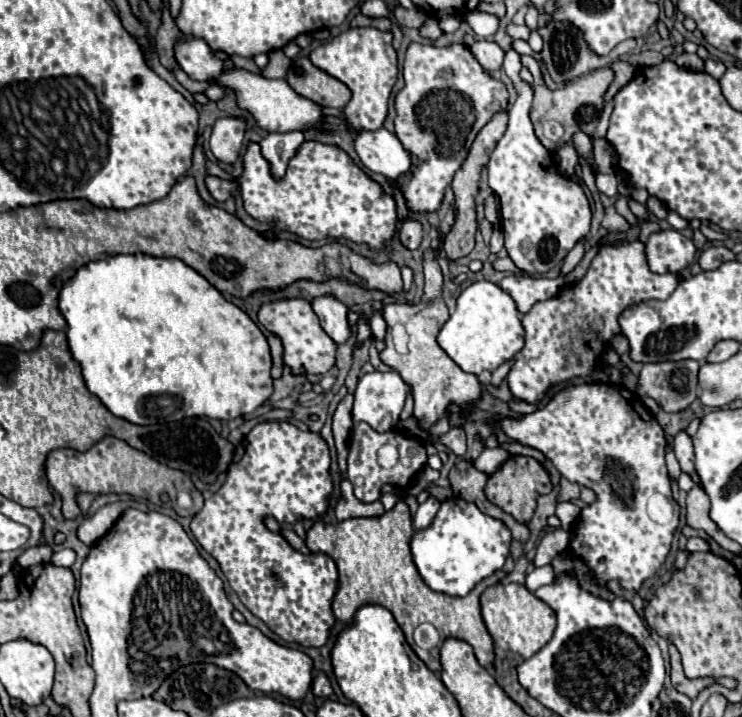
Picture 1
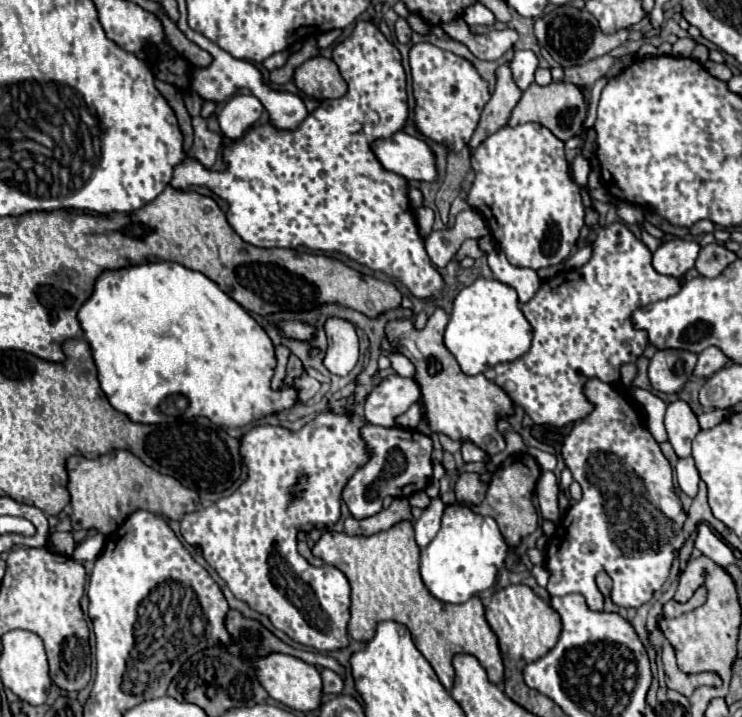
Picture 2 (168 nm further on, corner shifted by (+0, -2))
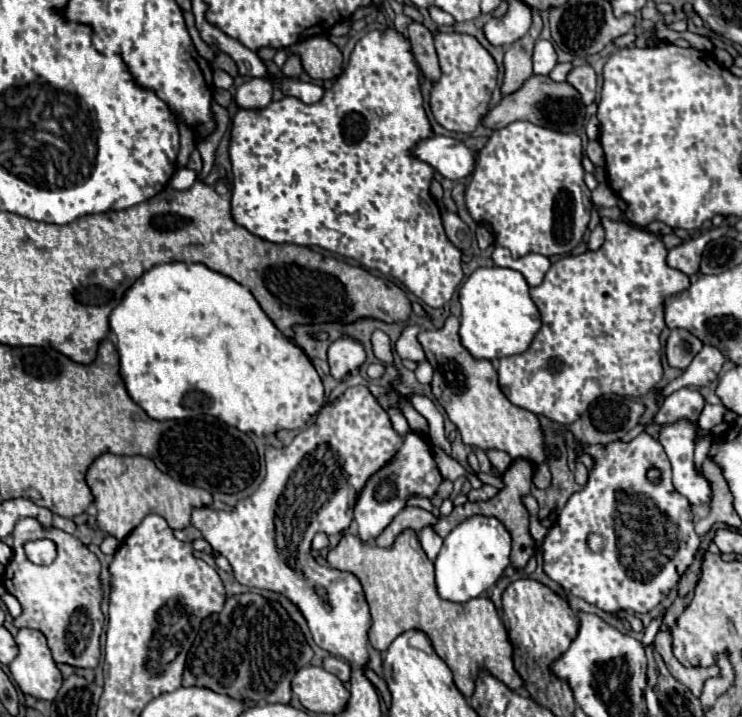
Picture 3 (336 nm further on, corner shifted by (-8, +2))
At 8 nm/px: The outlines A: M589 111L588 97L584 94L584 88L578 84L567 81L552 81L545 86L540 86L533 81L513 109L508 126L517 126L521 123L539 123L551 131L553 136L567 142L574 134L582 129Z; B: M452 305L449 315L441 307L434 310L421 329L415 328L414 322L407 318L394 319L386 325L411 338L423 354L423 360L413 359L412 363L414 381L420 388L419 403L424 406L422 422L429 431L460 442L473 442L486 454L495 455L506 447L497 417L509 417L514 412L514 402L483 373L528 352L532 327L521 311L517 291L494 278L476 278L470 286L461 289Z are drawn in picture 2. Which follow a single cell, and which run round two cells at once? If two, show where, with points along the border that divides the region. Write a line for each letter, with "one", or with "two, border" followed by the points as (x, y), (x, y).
A: one
B: two, border (449, 315), (443, 331), (444, 346), (464, 373), (469, 375), (482, 373)

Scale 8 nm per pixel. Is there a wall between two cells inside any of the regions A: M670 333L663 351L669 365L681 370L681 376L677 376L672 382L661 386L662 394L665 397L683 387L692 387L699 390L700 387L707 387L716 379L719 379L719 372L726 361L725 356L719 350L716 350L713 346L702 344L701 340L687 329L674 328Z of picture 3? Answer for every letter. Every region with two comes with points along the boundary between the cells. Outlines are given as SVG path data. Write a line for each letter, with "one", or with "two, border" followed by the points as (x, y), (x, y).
A: two, border (704, 345), (692, 358), (682, 371)

